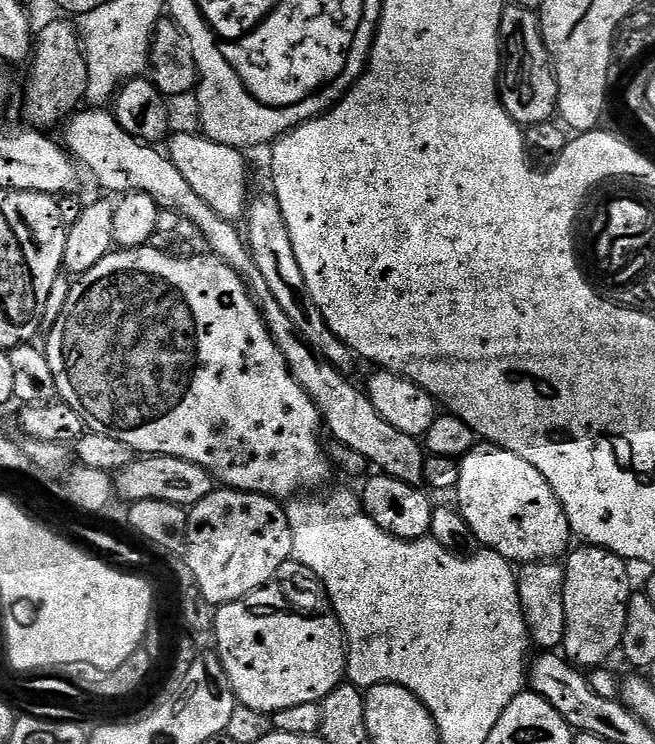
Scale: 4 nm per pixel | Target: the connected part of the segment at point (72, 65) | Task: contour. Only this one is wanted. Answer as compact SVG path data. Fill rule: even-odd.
M71 19L53 22L34 36L32 73L24 92L24 116L28 119L25 121L37 130L52 130L48 128L54 127L59 120L67 121L86 100L87 58L77 25L68 20Z

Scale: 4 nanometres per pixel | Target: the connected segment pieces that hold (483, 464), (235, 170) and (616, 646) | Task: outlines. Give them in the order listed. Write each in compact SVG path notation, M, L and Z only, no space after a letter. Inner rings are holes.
M487 442L477 443L460 460L460 477L454 490L455 496L455 503L476 536L477 545L483 546L489 552L502 554L502 558L517 565L523 566L535 560L556 560L563 557L569 547L568 519L554 490L548 485L546 478L542 478L542 474L538 474L538 470L530 466L530 462L518 458L518 454L510 454L510 450Z
M175 134L167 141L166 155L172 159L174 166L182 173L182 178L190 182L190 187L206 206L222 218L233 222L245 215L249 205L248 164L244 161L245 153L239 148L231 148L209 140L203 134ZM172 140L172 141L171 141ZM169 143L169 144L168 144Z
M573 547L563 561L566 630L562 652L569 664L575 664L581 670L591 670L607 665L608 659L620 652L628 599L634 595L634 588L628 577L629 565L619 556L604 548L579 547Z

